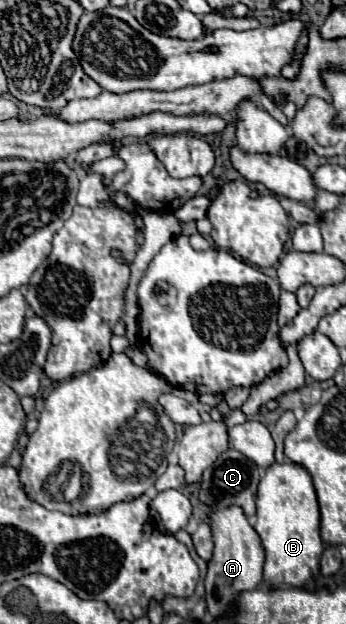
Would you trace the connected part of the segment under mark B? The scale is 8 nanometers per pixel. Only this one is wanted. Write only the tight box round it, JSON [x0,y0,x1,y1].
[255,462,323,586]

